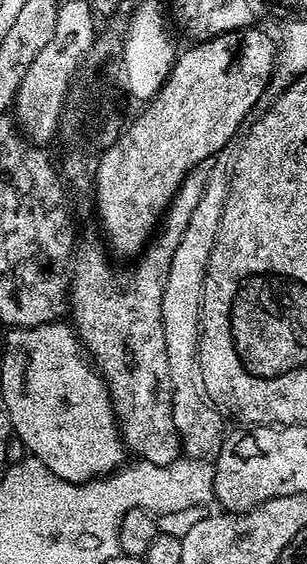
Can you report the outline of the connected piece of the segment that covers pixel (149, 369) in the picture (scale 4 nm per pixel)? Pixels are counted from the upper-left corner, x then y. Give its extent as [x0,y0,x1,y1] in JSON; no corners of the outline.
[78,161,212,466]

